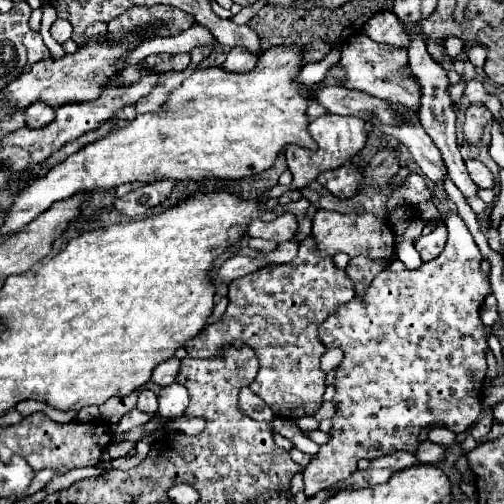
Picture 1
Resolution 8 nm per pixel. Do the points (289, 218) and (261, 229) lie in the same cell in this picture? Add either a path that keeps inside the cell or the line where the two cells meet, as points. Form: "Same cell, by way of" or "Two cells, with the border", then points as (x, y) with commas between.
Same cell, by way of (275, 227)

